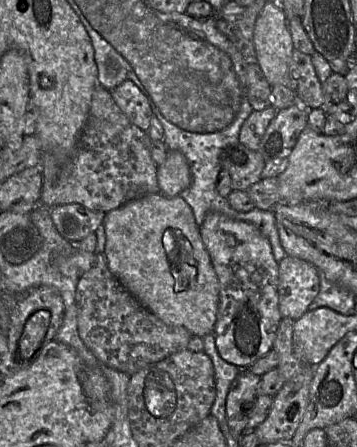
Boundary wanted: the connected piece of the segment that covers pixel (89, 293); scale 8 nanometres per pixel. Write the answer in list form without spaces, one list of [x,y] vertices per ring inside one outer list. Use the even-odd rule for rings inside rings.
[[[98,254],[95,264],[80,275],[76,285],[76,303],[78,332],[85,346],[98,361],[128,375],[132,375],[176,352],[187,349],[192,337],[186,328],[168,325],[142,307],[111,273],[103,254]]]

